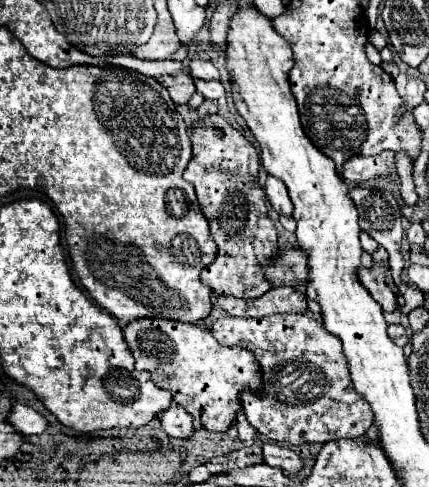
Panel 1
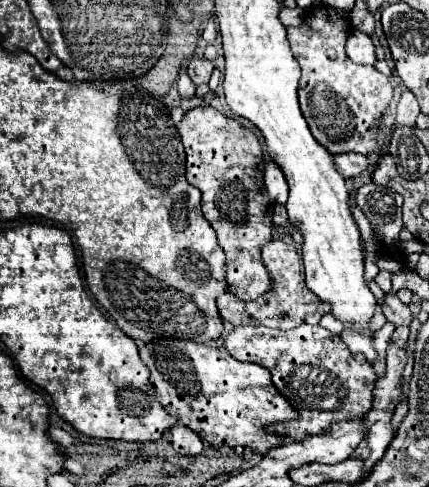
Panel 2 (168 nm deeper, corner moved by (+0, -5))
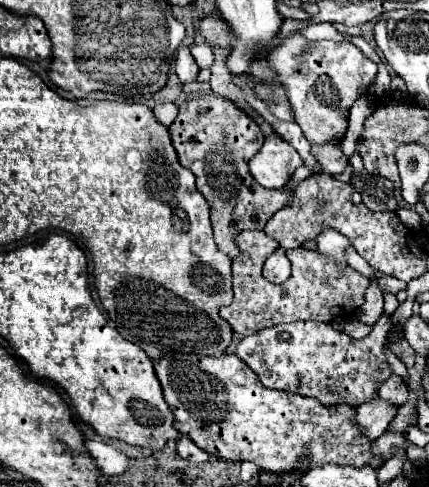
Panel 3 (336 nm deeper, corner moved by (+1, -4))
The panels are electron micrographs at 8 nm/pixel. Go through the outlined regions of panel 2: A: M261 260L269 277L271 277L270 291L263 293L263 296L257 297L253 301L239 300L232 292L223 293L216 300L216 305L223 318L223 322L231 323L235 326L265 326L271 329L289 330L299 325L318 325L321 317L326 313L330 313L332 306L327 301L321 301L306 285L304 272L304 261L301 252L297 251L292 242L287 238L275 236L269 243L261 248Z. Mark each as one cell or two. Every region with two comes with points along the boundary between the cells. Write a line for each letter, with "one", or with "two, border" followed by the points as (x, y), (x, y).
A: one

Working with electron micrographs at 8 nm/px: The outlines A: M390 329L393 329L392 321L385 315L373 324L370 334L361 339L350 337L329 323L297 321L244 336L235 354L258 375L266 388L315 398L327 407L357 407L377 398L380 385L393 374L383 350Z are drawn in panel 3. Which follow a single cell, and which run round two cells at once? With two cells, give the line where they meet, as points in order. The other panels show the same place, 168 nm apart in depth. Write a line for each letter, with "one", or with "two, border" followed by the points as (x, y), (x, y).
A: one

